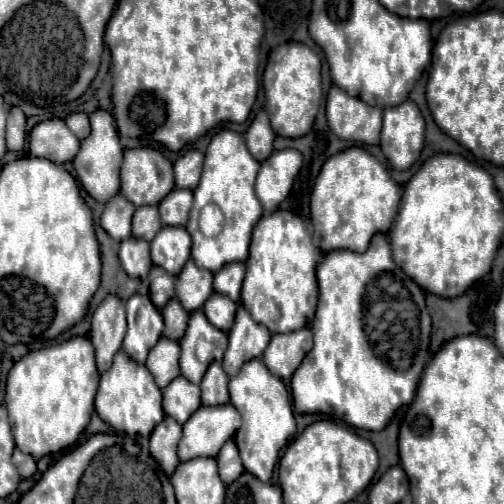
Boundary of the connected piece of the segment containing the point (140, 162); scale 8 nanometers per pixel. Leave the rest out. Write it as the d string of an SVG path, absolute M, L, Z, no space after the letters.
M154 148L124 150L120 194L134 206L158 204L174 188L172 162Z

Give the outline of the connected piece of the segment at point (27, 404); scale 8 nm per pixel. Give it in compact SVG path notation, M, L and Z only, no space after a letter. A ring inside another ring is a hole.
M74 336L62 344L34 350L20 358L6 380L6 410L18 450L40 460L46 454L72 446L88 426L100 382L92 342Z

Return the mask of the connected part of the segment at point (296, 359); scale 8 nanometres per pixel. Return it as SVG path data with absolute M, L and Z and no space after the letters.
M302 328L300 332L274 334L268 348L264 350L262 360L274 376L288 380L310 350L312 350L312 332L310 328Z

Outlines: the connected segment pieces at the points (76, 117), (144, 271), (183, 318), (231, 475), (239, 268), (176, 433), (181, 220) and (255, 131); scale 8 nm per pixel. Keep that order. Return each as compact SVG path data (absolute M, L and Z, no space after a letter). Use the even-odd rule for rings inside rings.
M84 112L70 114L70 116L66 118L66 124L68 124L68 128L70 128L80 140L84 140L84 138L88 136L88 132L90 132L90 120L88 120L88 114L84 114Z
M128 238L120 244L120 262L122 268L126 270L128 276L132 278L146 278L150 268L152 268L152 260L150 260L150 248L146 240L140 238Z
M172 298L162 308L162 316L164 316L164 336L168 336L170 340L180 340L186 332L190 314L184 312L184 308L180 306L180 302L176 298Z
M228 440L228 444L224 444L224 448L216 456L216 460L218 460L218 468L220 468L220 478L224 480L224 484L232 484L232 480L236 480L236 476L240 476L240 472L244 472L244 466L242 466L234 440Z
M242 262L226 264L220 272L214 274L214 290L240 302L240 284L244 280L244 272L246 266Z
M166 416L152 432L150 436L150 454L156 458L156 462L162 466L162 470L170 476L178 466L178 442L180 442L182 426L172 420L172 416Z
M174 188L160 204L160 216L166 226L186 226L192 208L192 190Z
M260 110L254 116L254 120L252 120L248 132L244 134L244 138L246 138L248 150L252 152L252 156L258 162L264 162L272 154L272 150L274 150L272 142L274 142L276 136L274 136L274 132L270 128L270 120L268 120L268 114L264 110Z

